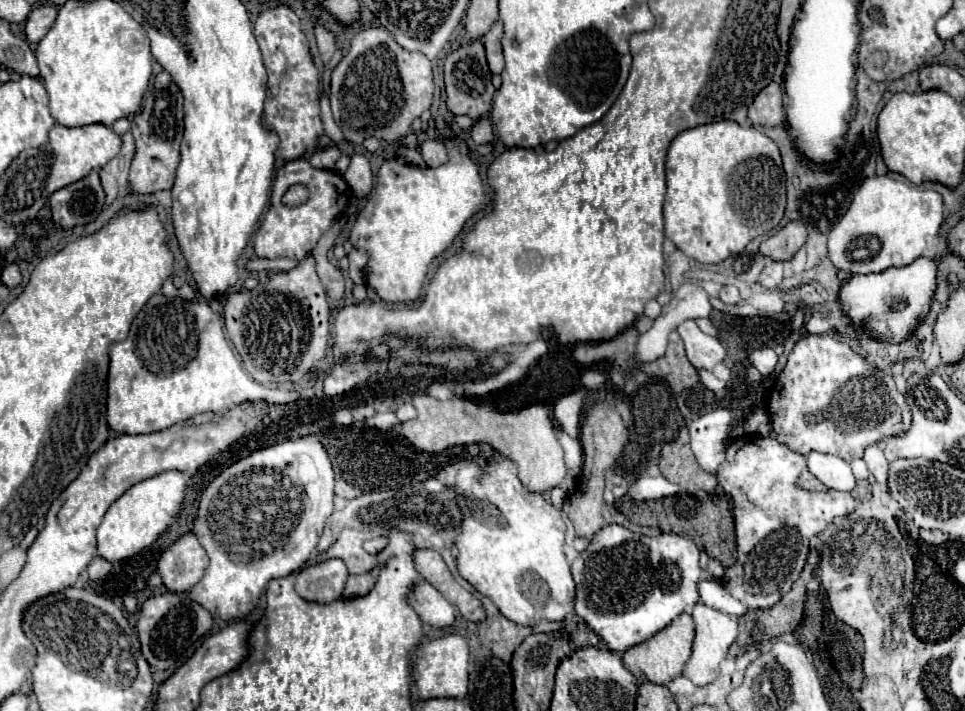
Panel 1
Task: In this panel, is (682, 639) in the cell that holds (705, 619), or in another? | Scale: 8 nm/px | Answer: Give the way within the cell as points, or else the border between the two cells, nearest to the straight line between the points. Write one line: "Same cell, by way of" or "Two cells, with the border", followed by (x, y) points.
Two cells, with the border (682, 675), (682, 671), (684, 670), (686, 663), (688, 663), (690, 657), (692, 656), (693, 642), (695, 639), (695, 623), (691, 615)

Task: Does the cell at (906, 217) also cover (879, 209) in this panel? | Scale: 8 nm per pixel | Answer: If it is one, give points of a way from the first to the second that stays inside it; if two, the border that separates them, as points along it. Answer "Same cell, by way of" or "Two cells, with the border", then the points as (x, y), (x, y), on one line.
Same cell, by way of (893, 218)

